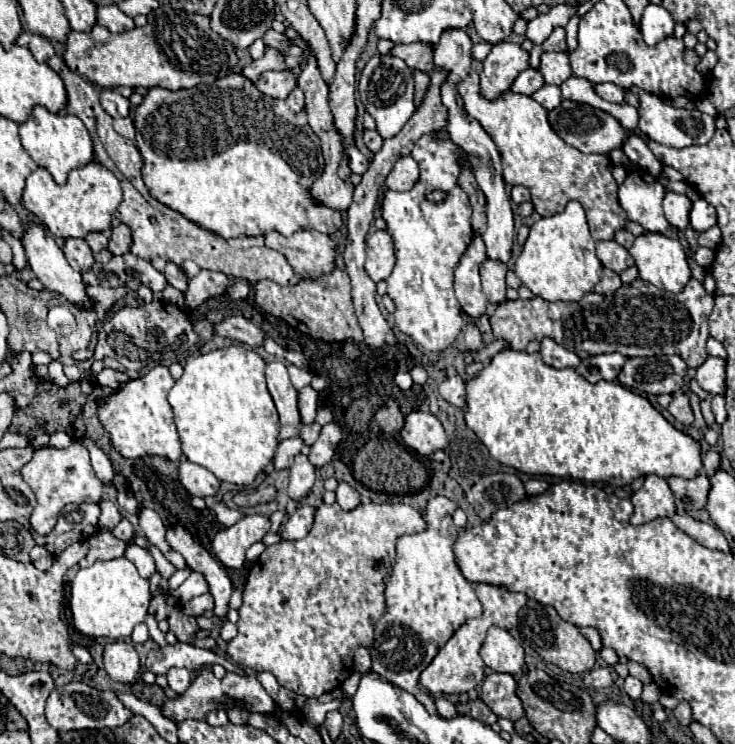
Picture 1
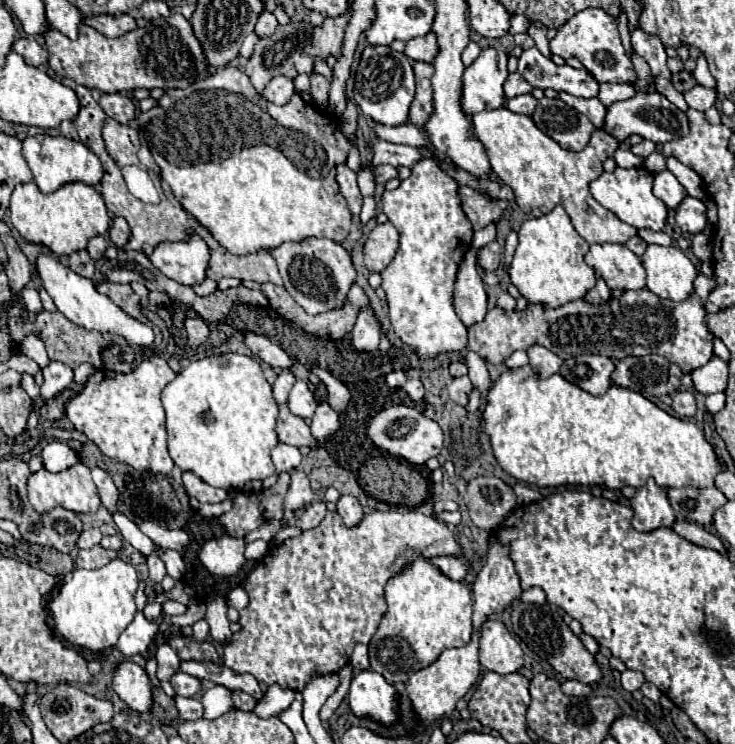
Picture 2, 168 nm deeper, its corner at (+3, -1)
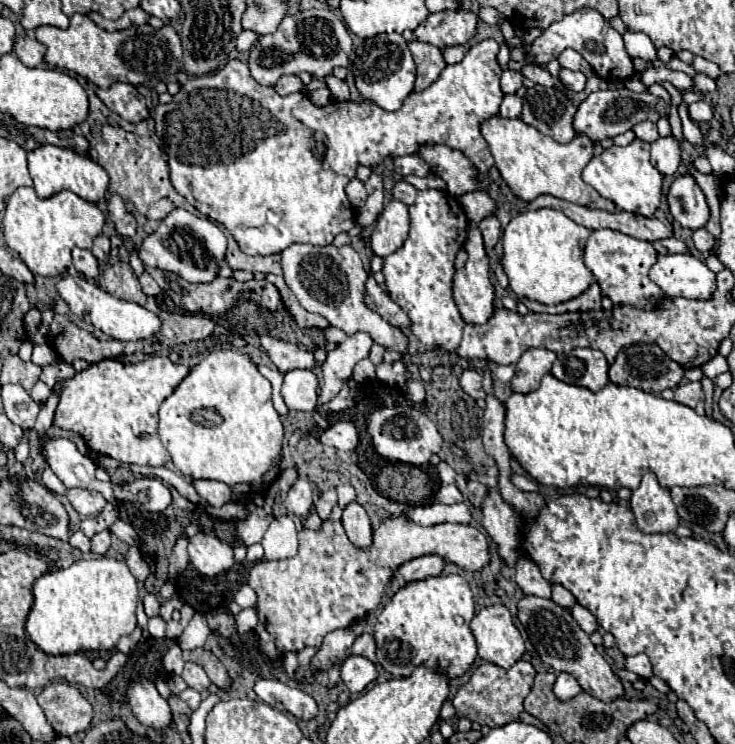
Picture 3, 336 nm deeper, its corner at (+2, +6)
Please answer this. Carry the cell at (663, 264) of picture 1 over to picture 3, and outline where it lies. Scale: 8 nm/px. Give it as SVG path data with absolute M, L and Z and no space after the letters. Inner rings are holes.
M659 255L649 271L667 297L707 301L717 285L717 275L693 255Z

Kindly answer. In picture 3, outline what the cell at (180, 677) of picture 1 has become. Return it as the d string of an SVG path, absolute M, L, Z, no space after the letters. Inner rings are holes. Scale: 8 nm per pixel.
M185 663L185 669L183 669L181 677L185 679L185 683L187 683L189 687L197 689L199 693L207 691L207 687L211 685L211 681L209 681L207 673L205 673L205 671L203 671L203 667L199 667L197 663Z

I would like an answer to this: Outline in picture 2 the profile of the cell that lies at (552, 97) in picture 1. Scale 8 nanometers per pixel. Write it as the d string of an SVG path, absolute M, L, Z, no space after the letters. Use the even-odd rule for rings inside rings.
M532 94L516 96L516 98L510 98L508 100L506 108L512 110L512 112L520 112L520 114L532 114L534 108L536 108L536 98Z

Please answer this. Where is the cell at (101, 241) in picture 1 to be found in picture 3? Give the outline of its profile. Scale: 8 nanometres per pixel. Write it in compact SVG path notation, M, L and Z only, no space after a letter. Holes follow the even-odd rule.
M99 235L99 237L93 241L91 253L93 253L93 255L99 259L99 261L107 259L107 255L109 255L109 239L107 239L105 235Z

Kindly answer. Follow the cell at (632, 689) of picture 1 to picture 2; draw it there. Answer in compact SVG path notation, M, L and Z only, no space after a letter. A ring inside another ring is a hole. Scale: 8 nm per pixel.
M626 670L622 672L622 688L626 692L634 692L644 684L644 674L636 672L636 670Z

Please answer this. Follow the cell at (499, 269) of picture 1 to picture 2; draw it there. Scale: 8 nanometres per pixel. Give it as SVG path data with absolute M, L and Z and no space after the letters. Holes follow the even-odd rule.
M492 242L492 244L478 250L478 264L486 272L496 272L500 268L500 258L502 258L502 252L500 252L498 242Z

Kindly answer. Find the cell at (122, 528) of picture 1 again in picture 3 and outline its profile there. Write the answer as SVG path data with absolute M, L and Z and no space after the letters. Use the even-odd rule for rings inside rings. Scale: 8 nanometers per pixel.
M101 531L101 533L91 537L91 551L93 553L101 553L103 555L103 553L107 553L109 545L111 545L111 533L109 531Z

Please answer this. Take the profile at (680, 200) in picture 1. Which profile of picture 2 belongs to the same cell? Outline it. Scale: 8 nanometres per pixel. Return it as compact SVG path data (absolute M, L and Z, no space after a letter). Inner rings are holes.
M666 170L654 176L654 196L660 198L670 210L676 210L680 206L680 200L684 200L686 192L676 176Z

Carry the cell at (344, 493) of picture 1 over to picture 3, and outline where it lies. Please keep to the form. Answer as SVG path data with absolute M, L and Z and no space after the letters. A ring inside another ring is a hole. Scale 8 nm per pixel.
M351 503L345 507L343 511L343 527L345 533L349 537L349 541L359 547L359 549L367 549L373 543L373 529L371 529L371 521L365 513L365 509L359 503Z

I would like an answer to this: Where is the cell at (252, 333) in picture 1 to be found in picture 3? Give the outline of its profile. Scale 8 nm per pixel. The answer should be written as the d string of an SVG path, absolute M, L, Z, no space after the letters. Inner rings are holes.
M263 335L261 343L267 349L269 359L277 365L277 369L281 373L291 371L291 369L313 369L313 367L317 367L313 351L299 349L297 345L291 345L287 341L279 341L279 339L269 337L269 335Z

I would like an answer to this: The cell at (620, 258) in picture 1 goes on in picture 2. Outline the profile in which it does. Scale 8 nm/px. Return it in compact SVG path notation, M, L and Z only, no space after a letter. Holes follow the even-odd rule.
M592 244L586 254L586 264L592 266L596 276L604 278L612 290L646 286L646 272L640 258L622 244Z

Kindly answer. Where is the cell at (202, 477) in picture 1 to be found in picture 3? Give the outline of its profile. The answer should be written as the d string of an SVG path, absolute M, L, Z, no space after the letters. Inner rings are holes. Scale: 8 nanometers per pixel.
M193 481L193 487L197 493L211 505L211 507L221 507L231 501L231 489L229 485L221 481Z

